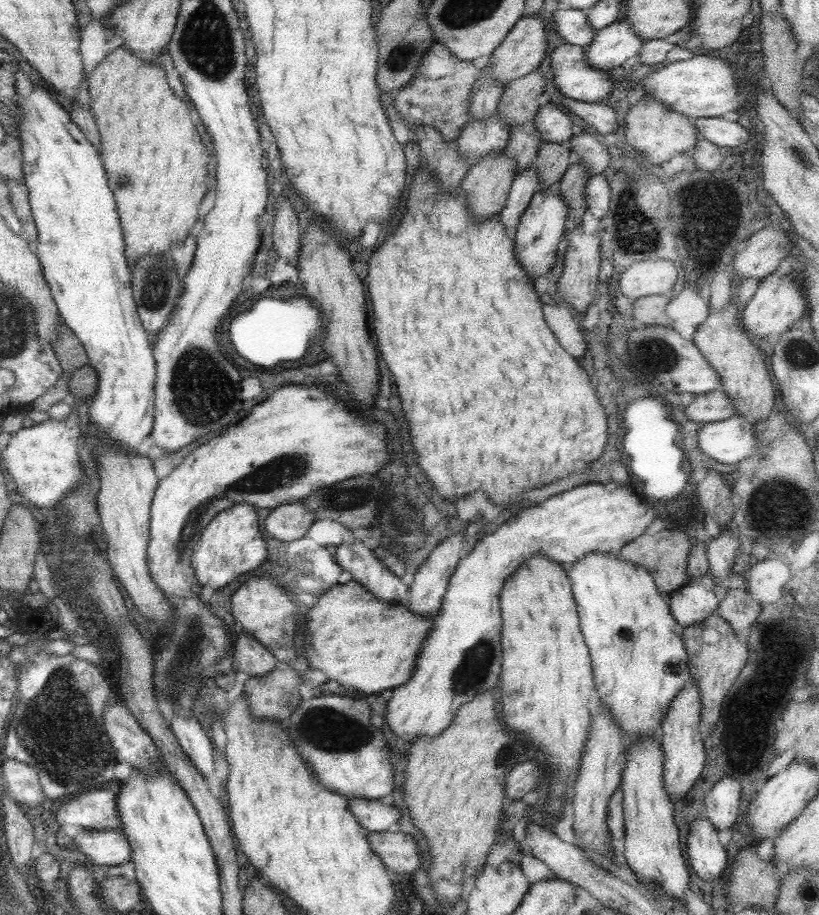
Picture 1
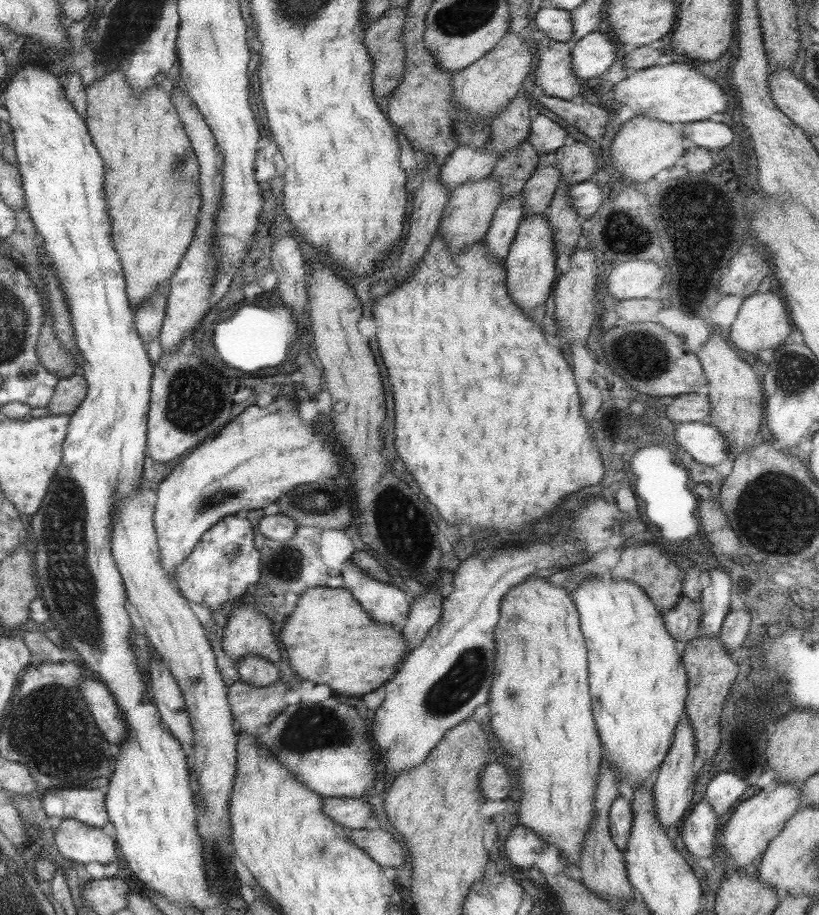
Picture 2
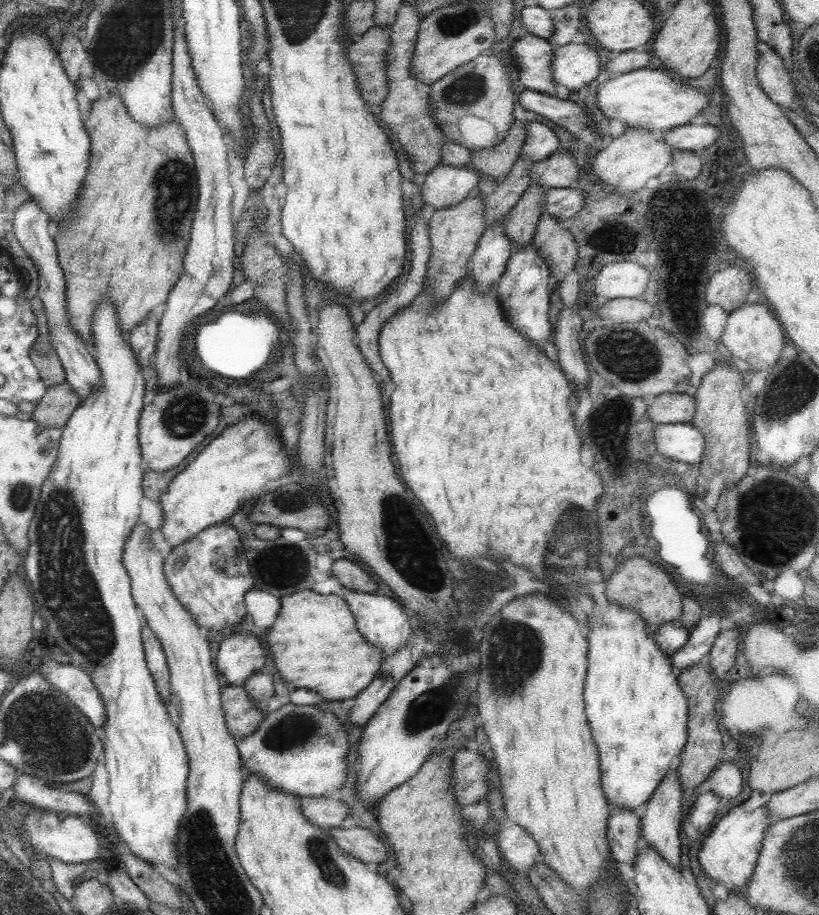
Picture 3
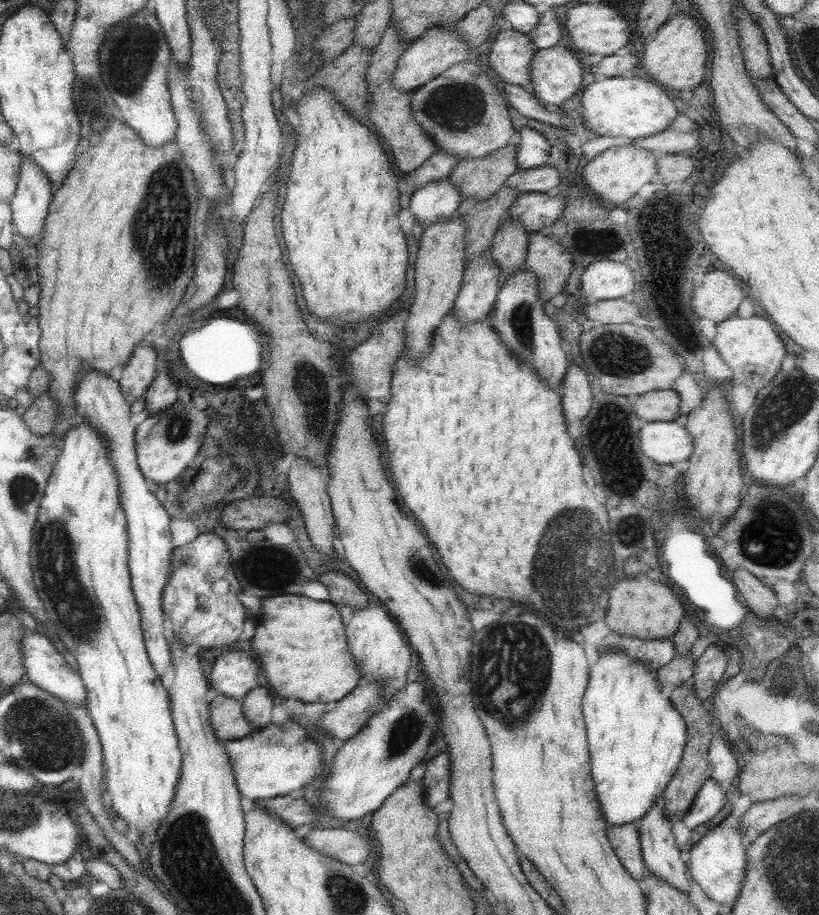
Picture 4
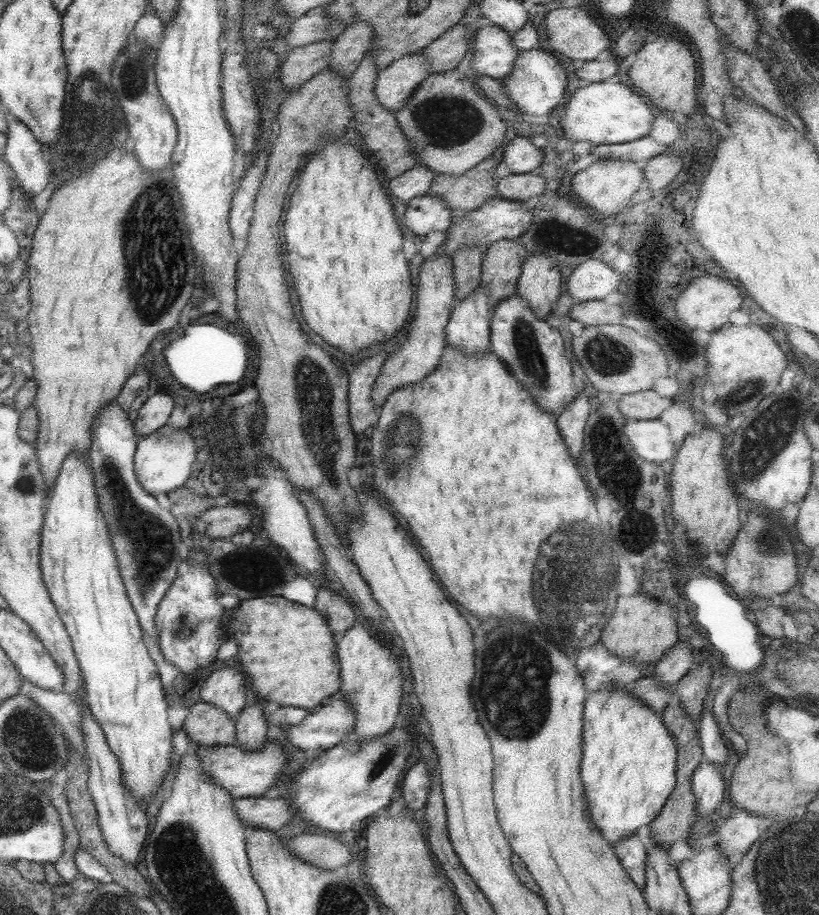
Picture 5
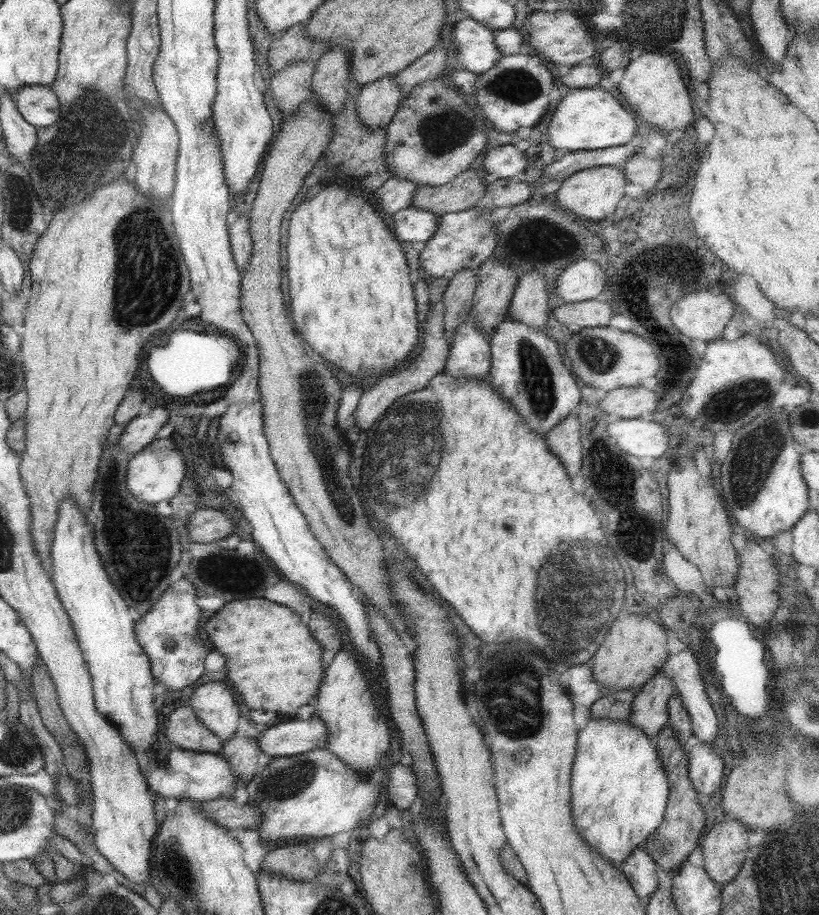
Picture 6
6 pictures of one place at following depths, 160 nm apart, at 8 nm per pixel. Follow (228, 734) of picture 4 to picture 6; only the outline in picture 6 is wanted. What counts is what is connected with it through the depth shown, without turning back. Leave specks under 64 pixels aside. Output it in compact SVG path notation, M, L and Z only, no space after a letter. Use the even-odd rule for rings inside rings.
M191 707L177 708L166 717L163 736L177 749L215 754L221 750L221 741L199 723Z

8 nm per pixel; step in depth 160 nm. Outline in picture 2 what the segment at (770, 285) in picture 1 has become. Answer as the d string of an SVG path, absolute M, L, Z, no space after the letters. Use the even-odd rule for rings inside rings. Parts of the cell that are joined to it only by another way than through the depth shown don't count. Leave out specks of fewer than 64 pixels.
M776 290L757 294L756 292L745 297L739 305L734 321L730 324L727 341L737 351L757 355L759 350L773 350L784 343L792 332L792 323L789 320L787 308Z

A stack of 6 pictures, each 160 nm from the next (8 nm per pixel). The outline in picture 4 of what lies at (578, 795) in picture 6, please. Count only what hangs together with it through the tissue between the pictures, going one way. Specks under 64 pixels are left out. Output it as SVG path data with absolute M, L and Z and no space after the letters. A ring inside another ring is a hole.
M616 647L598 652L597 661L588 672L588 682L580 708L589 753L590 779L607 827L641 819L662 794L683 754L687 740L685 723L677 710L671 707L669 698L659 689L655 676L657 672L653 669L627 658Z

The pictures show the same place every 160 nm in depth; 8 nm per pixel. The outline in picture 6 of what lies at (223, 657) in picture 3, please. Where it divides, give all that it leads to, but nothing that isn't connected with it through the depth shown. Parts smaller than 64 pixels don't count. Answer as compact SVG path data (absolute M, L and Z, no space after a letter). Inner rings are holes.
M211 682L195 688L189 698L189 707L199 723L221 744L235 736L240 714L231 689L225 682Z

